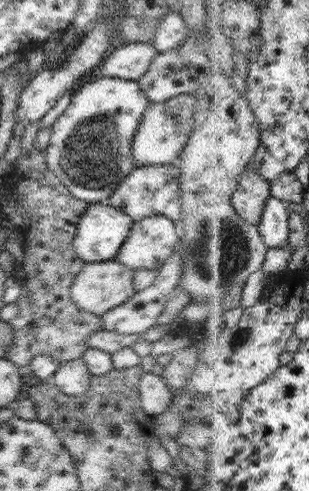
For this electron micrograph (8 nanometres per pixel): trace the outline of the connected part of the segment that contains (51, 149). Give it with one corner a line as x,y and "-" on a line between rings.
104,75
98,80
86,83
81,90
69,95
71,101
66,110
58,117
52,127
50,143
45,149
47,167
58,177
58,181
70,191
74,198
86,203
110,205
110,197
135,166
131,144
140,119
150,104
146,93
140,88
139,81
126,80

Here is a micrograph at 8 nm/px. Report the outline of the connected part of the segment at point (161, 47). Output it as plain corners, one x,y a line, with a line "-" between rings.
168,12
160,21
153,45
158,53
172,50
175,46
181,46
190,35
190,27
183,21
180,12

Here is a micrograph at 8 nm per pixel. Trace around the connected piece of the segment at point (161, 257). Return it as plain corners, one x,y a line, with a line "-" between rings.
151,215
134,221
116,259
132,271
159,268
173,254
179,236
179,223
173,218

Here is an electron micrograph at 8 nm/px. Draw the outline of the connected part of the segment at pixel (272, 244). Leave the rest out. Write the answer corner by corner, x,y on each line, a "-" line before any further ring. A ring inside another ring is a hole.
274,197
266,204
266,212
259,228
261,236
270,248
289,248
292,215
289,203

